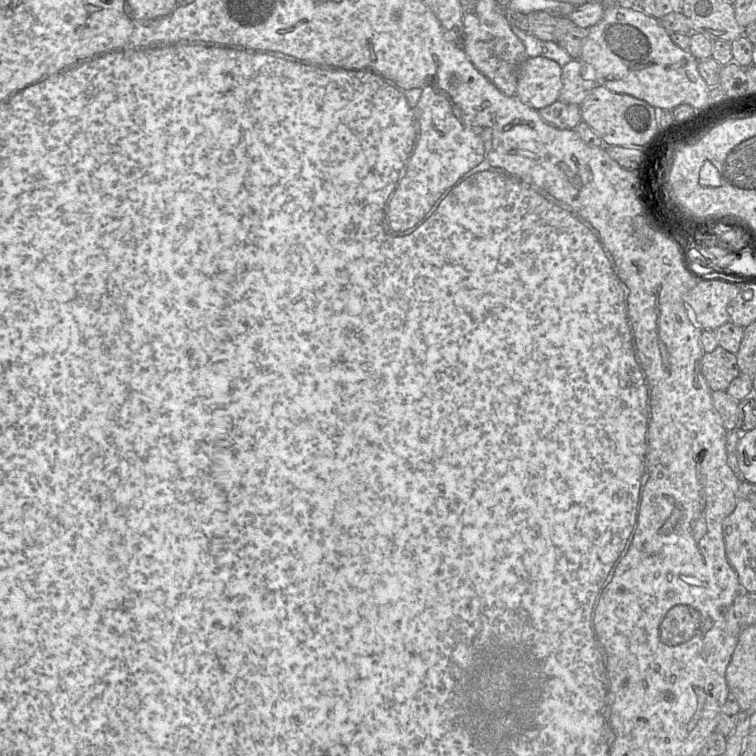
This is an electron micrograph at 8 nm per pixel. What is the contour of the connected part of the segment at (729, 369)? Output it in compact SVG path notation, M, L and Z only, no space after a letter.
M718 346L701 359L701 373L713 391L726 391L730 383L741 375L736 354Z

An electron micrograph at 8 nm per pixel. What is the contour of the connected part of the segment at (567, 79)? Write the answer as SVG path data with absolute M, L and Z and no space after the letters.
M572 59L562 67L562 89L559 101L581 105L598 83L592 80L584 80L581 77L581 68L587 64L580 59Z

